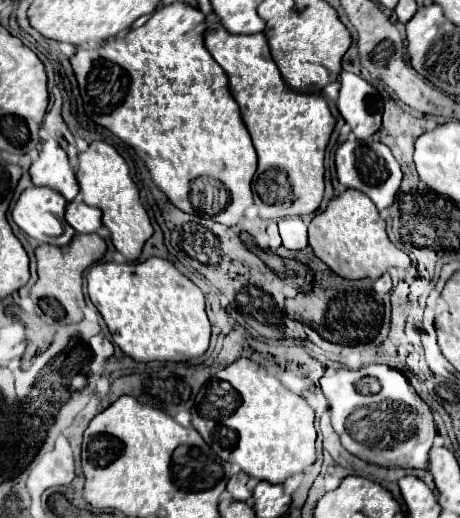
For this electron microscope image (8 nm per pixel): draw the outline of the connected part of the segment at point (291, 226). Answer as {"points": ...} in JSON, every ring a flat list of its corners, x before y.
{"points":[[286,218,278,222,278,230,280,230,280,238,282,238,282,246,290,248,290,250,300,250,308,246,306,240,306,224,300,218]]}

